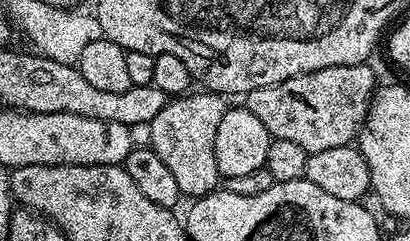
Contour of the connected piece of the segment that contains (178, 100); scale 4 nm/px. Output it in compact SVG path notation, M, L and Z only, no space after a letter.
M204 89L198 95L186 93L173 97L159 112L159 117L150 121L153 152L161 158L163 165L171 169L182 196L200 197L208 195L219 187L221 174L219 165L215 165L215 129L223 121L227 103L222 96Z

